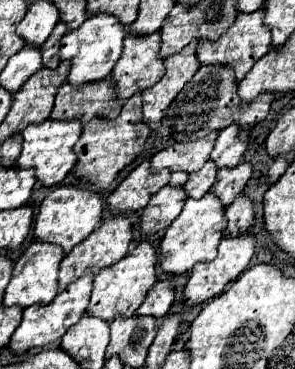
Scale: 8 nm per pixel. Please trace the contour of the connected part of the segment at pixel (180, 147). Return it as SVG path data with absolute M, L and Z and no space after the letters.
M210 132L202 140L172 144L172 146L160 150L158 154L152 156L152 172L160 172L162 168L186 170L186 172L200 170L204 166L204 162L210 158L216 136L218 136L218 132Z

